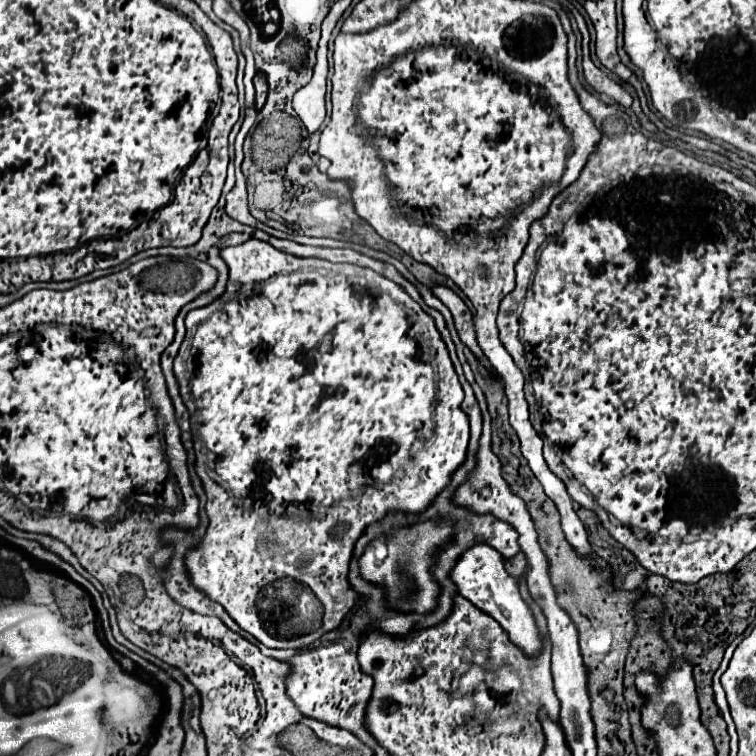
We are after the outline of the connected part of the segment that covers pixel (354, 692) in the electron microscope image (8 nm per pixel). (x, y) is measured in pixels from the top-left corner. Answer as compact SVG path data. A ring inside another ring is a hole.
M365 635L349 637L349 639L337 639L335 643L327 643L317 649L299 649L299 651L275 651L259 645L259 649L265 655L271 655L275 659L287 661L293 665L293 673L289 675L287 681L287 693L295 701L295 705L311 719L327 721L337 727L345 727L353 731L361 741L371 745L375 737L367 733L365 727L365 711L367 711L367 701L371 699L371 689L373 681L359 669L357 661L357 649L363 643Z

